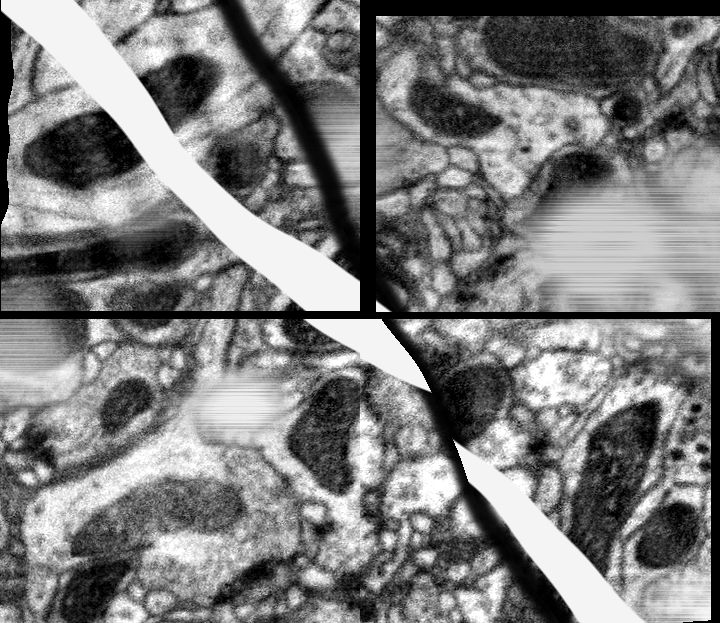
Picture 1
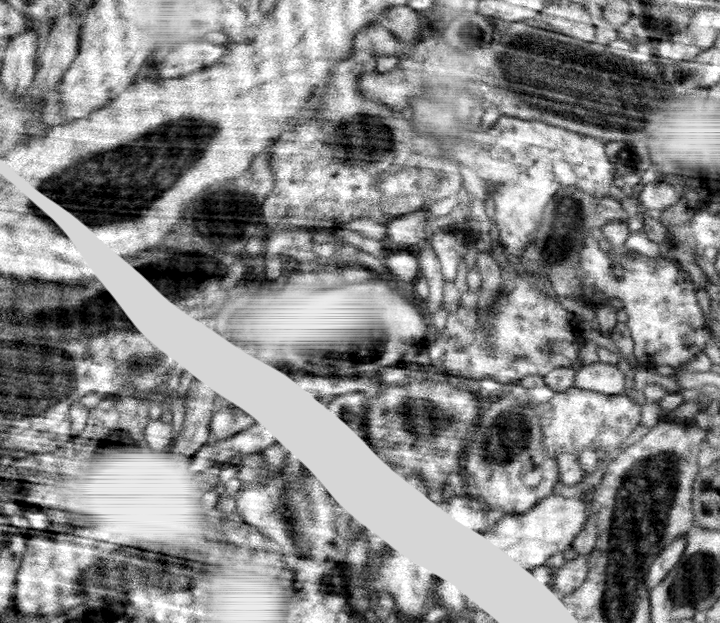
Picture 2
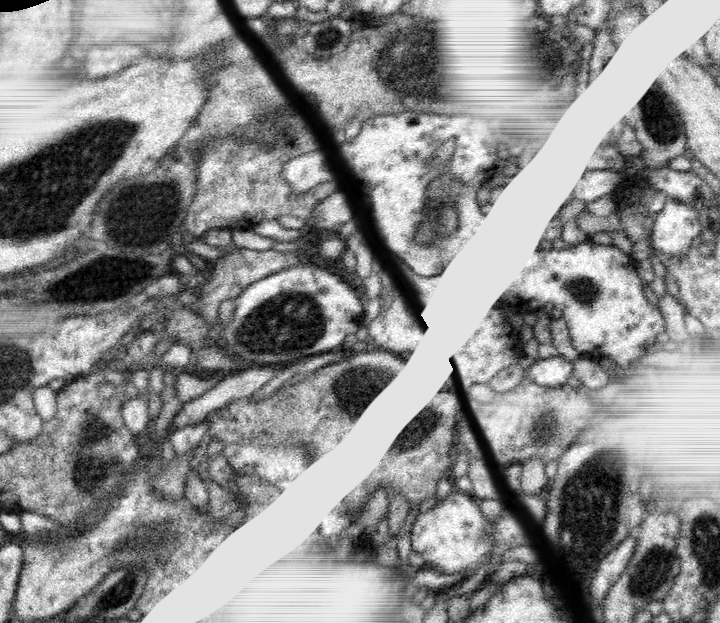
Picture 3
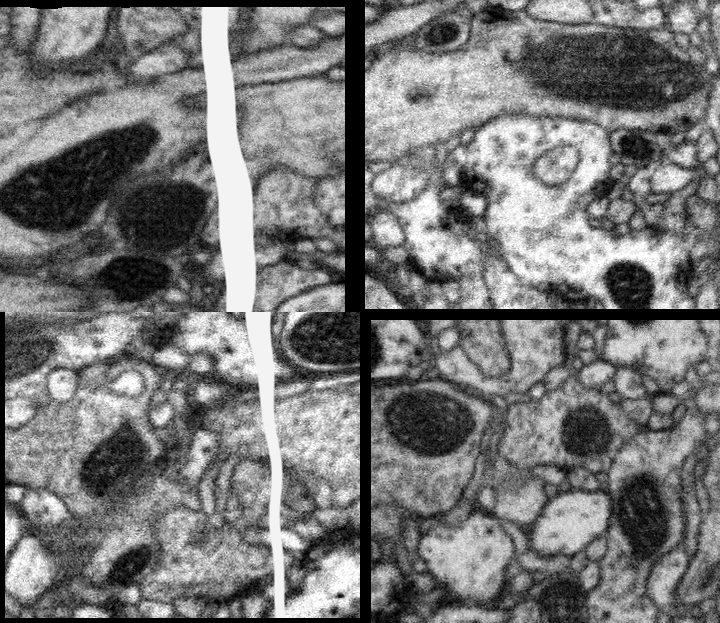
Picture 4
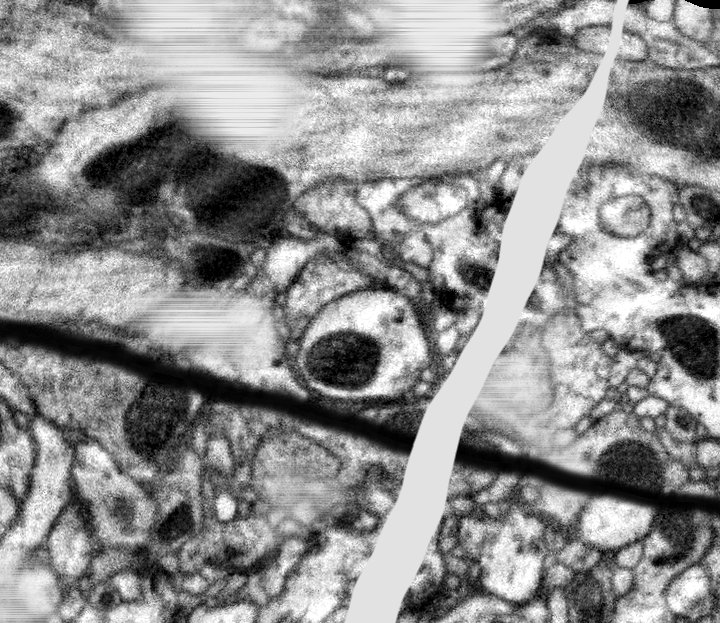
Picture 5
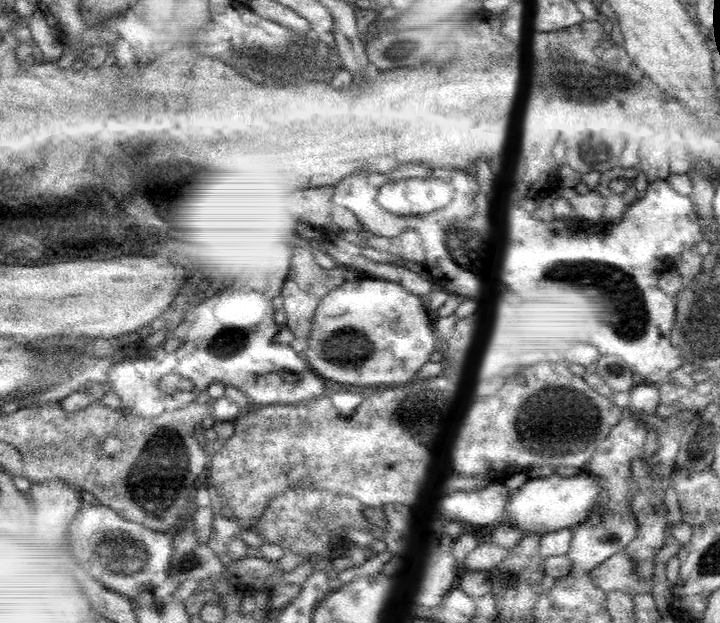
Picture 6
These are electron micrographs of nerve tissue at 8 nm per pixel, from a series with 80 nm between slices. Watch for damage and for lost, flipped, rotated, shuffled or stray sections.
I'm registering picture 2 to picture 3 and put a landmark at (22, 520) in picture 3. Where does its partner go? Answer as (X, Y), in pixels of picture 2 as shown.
(33, 521)

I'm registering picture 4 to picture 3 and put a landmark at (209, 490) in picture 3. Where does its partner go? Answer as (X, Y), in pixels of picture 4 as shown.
(229, 490)

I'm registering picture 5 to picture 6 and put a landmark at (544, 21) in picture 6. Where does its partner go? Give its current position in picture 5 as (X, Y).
(671, 60)

